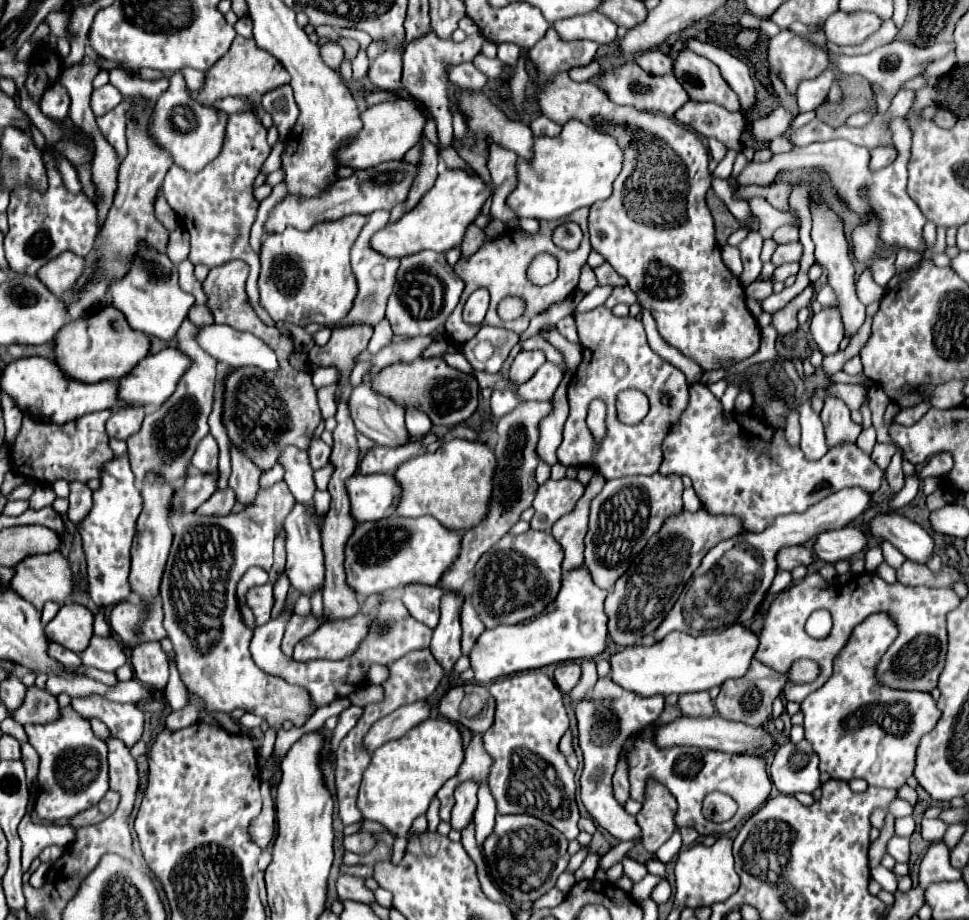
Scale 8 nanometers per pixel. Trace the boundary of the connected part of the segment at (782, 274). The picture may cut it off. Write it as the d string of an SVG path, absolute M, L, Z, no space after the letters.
M784 263L774 271L774 281L786 281L796 273L798 273L798 263Z

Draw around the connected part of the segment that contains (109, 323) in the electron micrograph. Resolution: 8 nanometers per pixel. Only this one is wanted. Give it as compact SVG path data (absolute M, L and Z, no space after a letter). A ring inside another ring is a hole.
M104 305L78 321L68 321L68 325L54 337L54 361L68 379L82 383L116 381L118 377L128 375L134 365L148 355L148 349L148 337L132 329L124 313L112 305Z

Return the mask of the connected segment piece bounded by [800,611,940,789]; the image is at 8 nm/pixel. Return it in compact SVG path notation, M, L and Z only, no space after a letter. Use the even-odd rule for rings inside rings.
M882 611L866 617L866 621L856 625L844 649L840 649L840 653L834 657L834 671L826 685L810 693L800 705L804 713L806 739L820 755L820 771L826 771L832 779L850 781L854 777L860 777L874 787L904 787L908 777L912 777L912 769L916 765L914 757L920 737L930 733L936 727L936 721L940 719L940 711L930 693L888 689L886 685L880 685L876 677L876 665L880 663L882 655L894 643L896 637L896 621L888 613Z

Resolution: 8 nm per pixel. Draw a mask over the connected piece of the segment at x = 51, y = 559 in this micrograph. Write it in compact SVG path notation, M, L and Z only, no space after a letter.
M60 551L32 555L14 567L10 585L18 595L42 611L46 601L68 603L74 589L74 575Z

